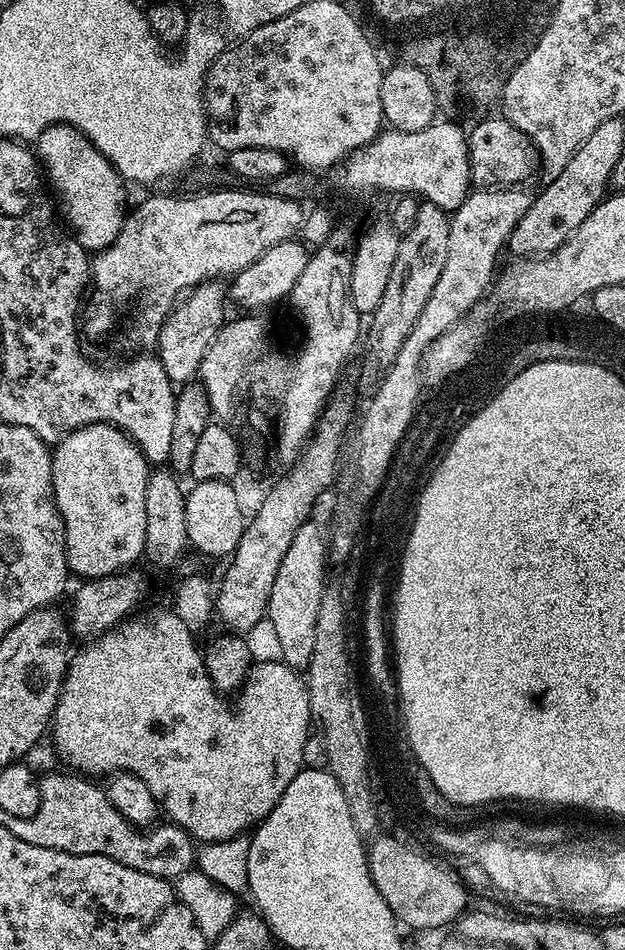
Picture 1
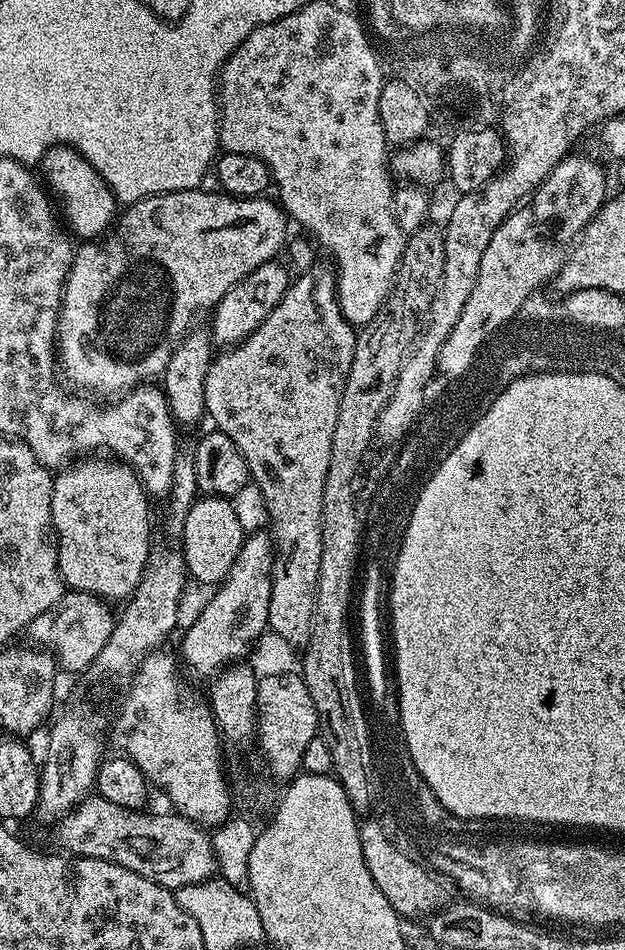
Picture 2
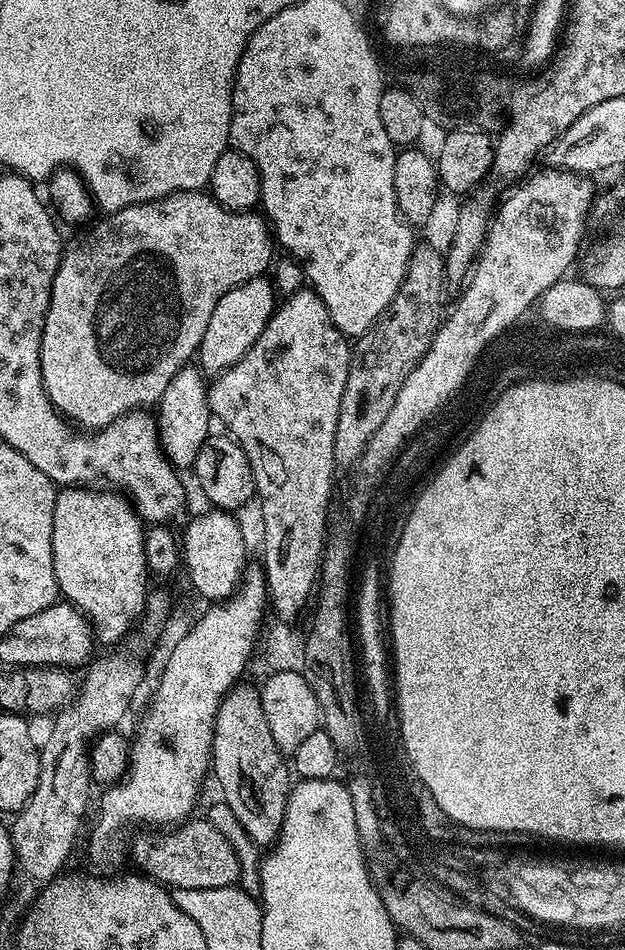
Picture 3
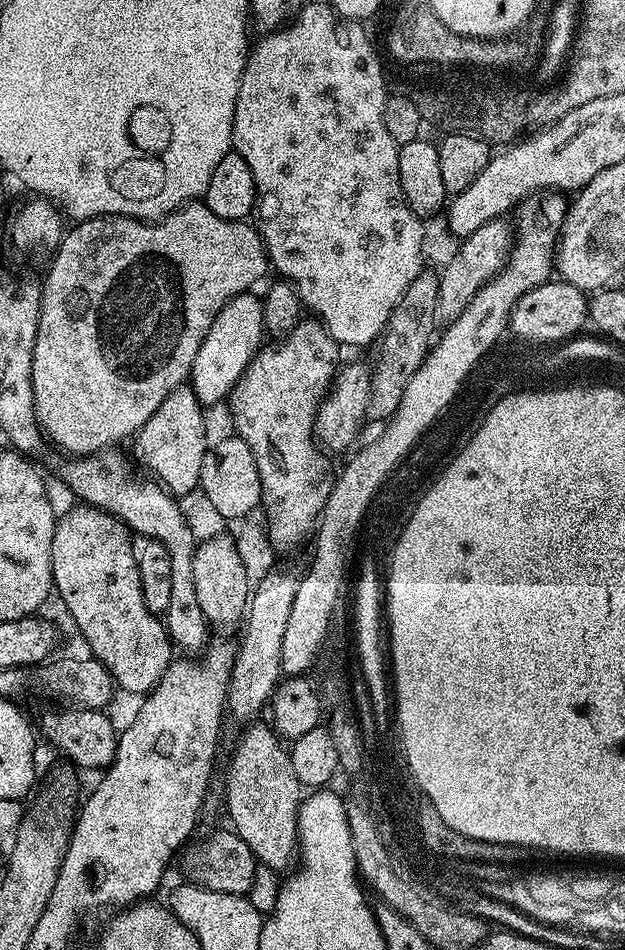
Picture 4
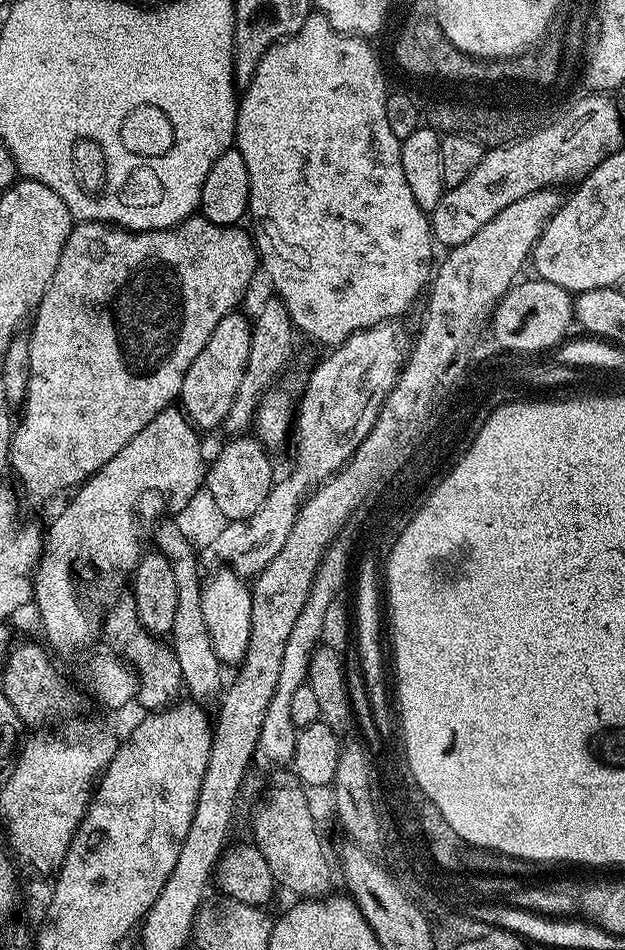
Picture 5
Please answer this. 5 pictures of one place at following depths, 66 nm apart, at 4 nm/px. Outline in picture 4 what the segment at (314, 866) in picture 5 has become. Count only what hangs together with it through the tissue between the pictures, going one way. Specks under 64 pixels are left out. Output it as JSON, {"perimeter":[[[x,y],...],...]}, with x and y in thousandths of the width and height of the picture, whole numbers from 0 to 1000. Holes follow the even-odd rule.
{"perimeter":[[[403,760],[392,765],[397,767],[386,773],[371,792],[365,822],[358,825],[358,840],[365,844],[365,859],[371,862],[370,875],[394,886],[421,913],[424,909],[448,918],[453,914],[466,915],[477,905],[474,879],[483,826],[470,816],[461,787],[448,787],[443,772],[427,761],[416,761]]]}

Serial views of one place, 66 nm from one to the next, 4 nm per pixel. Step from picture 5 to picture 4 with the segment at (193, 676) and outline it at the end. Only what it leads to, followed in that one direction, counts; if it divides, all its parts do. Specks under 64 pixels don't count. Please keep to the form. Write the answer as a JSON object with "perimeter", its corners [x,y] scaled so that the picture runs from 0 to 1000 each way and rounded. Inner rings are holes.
{"perimeter":[[[168,474],[155,476],[152,480],[110,483],[110,488],[98,495],[96,501],[102,504],[104,512],[128,525],[123,527],[178,539],[197,547],[219,565],[224,563],[226,566],[250,568],[266,577],[274,593],[274,628],[259,645],[262,659],[269,662],[277,679],[286,685],[288,682],[294,685],[290,687],[325,687],[336,674],[336,658],[326,652],[323,638],[317,635],[317,621],[310,621],[310,587],[317,569],[299,553],[286,525],[261,509],[219,496],[203,479],[198,481],[186,475],[192,474]]]}

